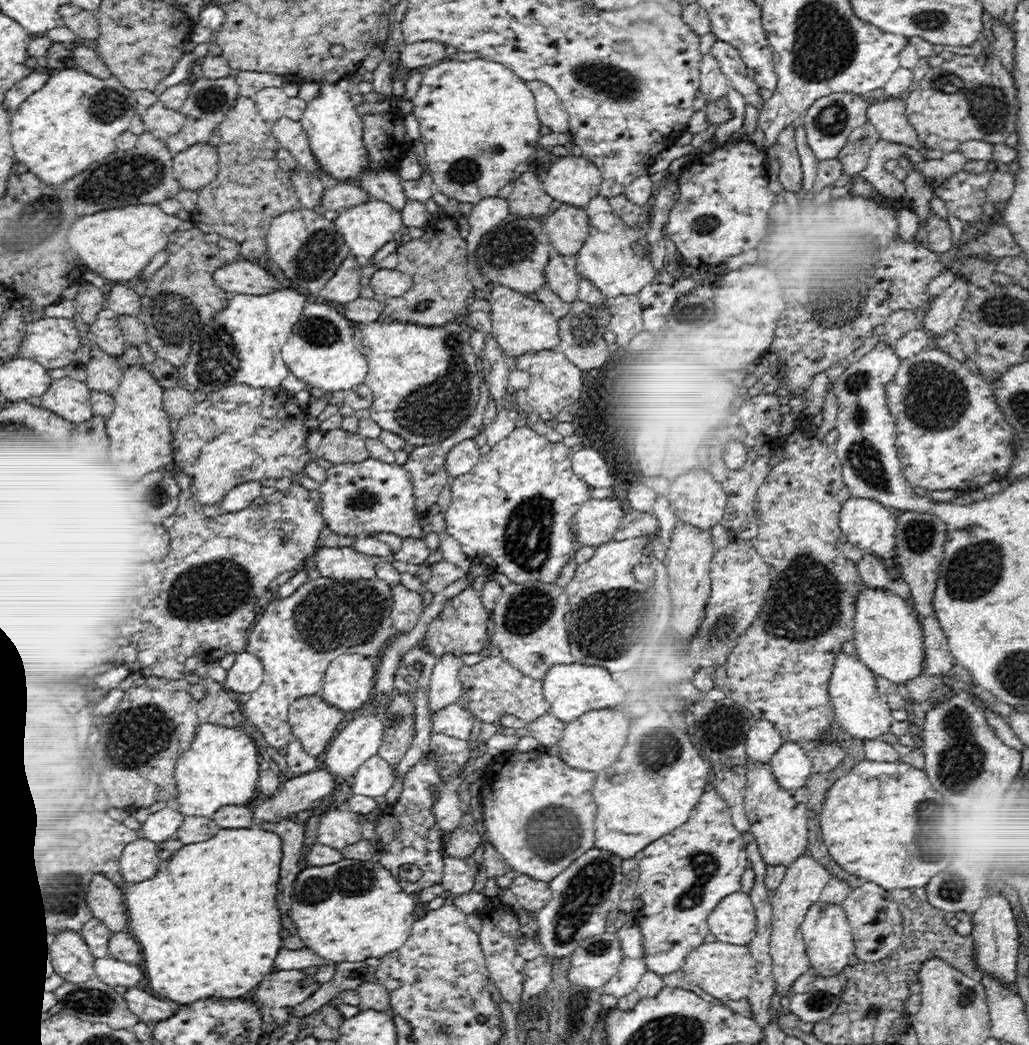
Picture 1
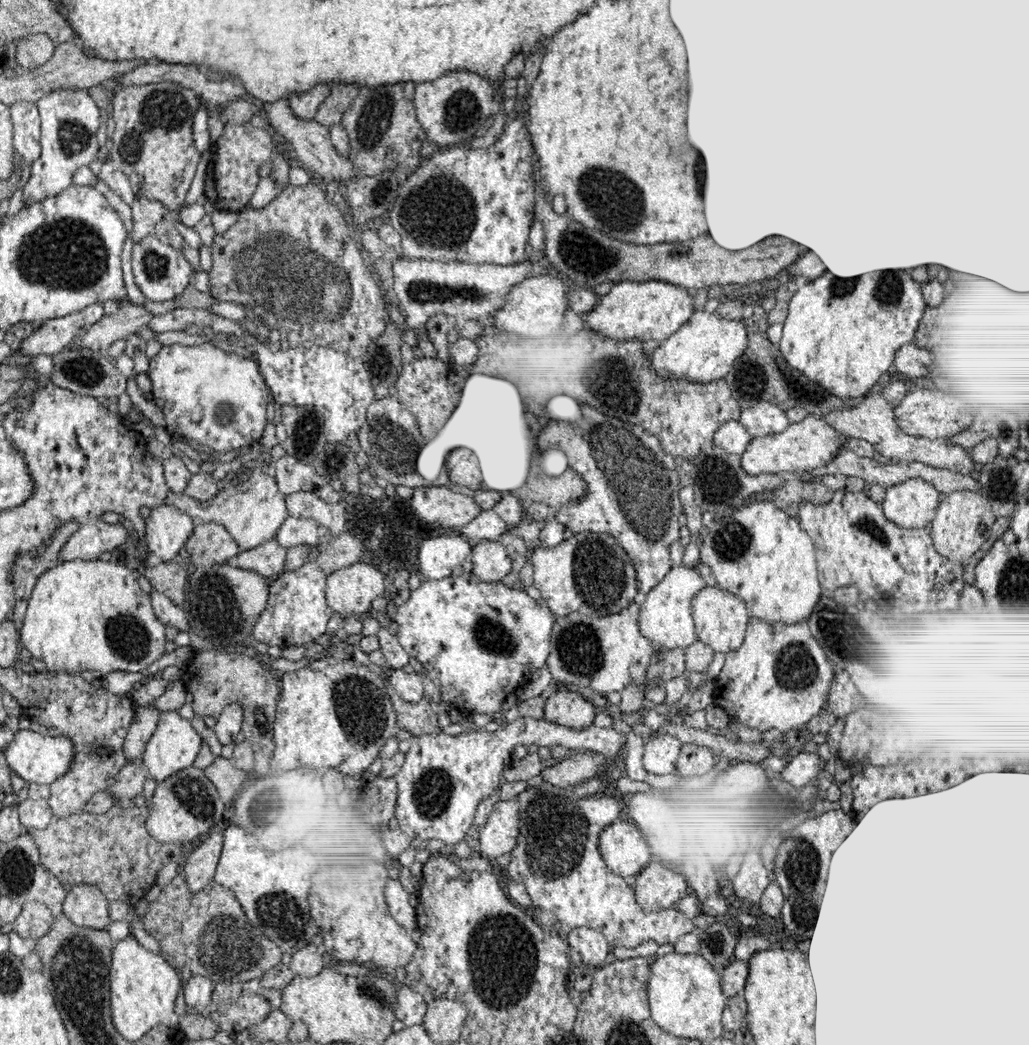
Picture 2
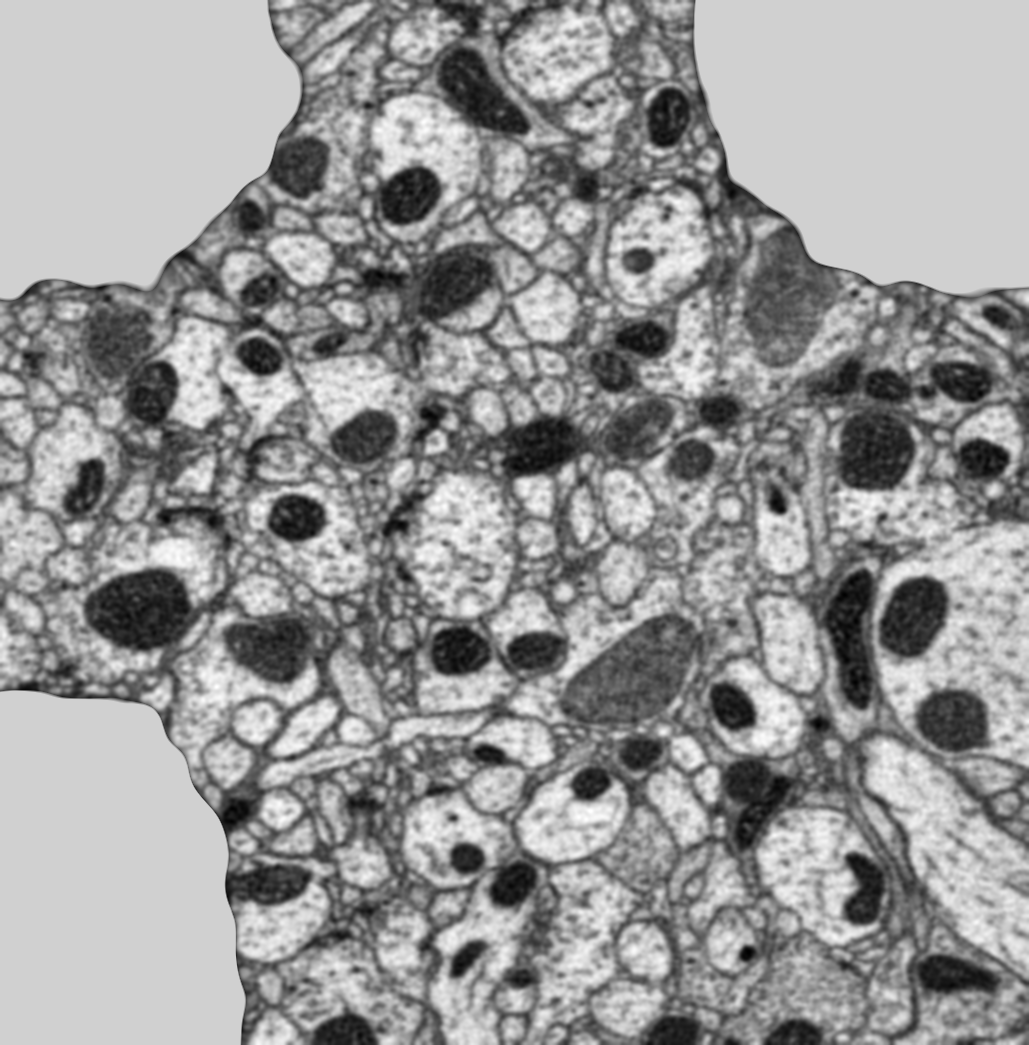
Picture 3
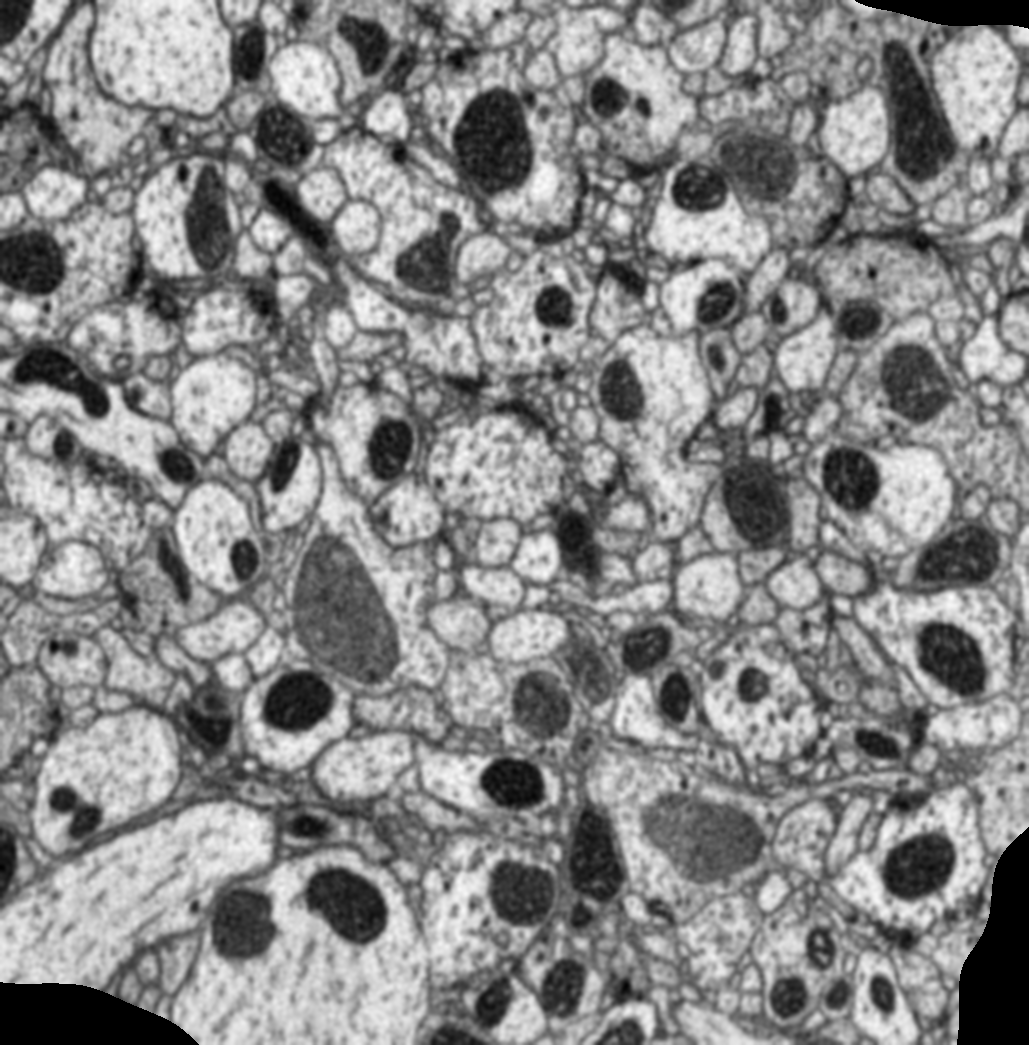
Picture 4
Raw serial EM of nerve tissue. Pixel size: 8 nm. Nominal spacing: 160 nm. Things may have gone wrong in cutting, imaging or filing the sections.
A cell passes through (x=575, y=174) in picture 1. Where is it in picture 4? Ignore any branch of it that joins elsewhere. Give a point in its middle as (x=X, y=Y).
(x=794, y=586)

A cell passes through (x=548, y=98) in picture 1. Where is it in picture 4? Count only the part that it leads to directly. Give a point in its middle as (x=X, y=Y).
(x=846, y=578)

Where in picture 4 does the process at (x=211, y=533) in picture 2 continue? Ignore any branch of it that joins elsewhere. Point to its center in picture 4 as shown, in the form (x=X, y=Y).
(x=754, y=565)

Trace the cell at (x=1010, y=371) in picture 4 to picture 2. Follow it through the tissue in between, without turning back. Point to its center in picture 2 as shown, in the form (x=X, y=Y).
(x=36, y=758)

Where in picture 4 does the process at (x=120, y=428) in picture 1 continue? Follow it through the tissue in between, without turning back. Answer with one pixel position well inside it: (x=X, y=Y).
(x=633, y=96)

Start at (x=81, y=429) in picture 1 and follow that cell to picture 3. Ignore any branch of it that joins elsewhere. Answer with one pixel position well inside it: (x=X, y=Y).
(x=11, y=467)

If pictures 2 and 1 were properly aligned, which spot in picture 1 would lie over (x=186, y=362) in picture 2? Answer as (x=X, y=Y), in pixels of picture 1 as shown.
(x=744, y=179)

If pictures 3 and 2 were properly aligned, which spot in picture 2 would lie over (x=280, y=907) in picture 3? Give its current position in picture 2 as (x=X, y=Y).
(x=821, y=857)

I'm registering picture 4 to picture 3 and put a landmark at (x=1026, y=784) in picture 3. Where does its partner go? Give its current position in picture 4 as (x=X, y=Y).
(x=165, y=978)

